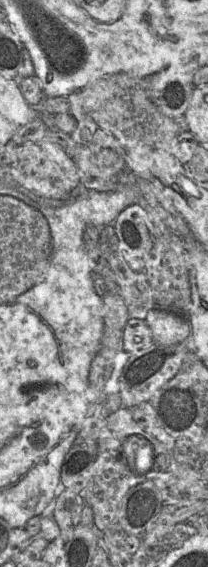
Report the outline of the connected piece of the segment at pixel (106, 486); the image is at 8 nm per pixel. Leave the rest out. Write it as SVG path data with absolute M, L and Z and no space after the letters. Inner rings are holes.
M122 407L110 414L104 421L98 439L98 458L95 470L88 485L80 492L85 504L93 510L94 527L101 534L110 524L117 520L118 510L125 494L133 487L148 480L153 480L166 470L174 461L172 452L156 438L148 434L133 419L131 409ZM131 435L137 435L150 442L153 460L150 469L145 473L134 472L126 463L123 454L123 443Z

